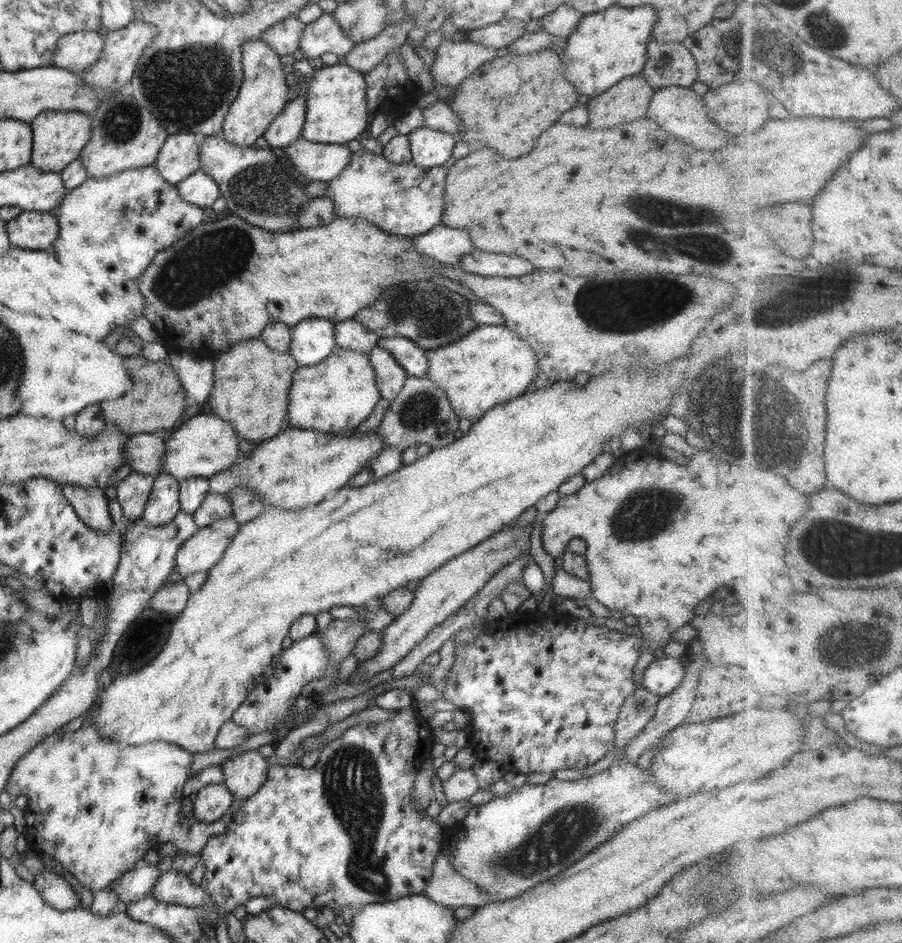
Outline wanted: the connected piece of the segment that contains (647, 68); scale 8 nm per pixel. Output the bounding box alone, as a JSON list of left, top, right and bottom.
[640,41,697,89]

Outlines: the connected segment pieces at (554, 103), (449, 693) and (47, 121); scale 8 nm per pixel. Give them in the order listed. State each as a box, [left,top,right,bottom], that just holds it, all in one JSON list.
[[449,49,578,158],[442,610,644,774],[29,111,91,172]]

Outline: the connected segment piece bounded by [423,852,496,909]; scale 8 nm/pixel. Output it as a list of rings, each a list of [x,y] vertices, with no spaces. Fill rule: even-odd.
[[[443,852],[436,857],[431,871],[432,876],[424,886],[423,895],[436,904],[452,909],[458,906],[480,908],[490,901],[496,901],[483,894],[477,884],[458,874],[452,868],[449,856]]]

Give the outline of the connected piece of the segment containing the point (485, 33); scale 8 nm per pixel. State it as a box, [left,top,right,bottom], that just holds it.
[465,21,526,49]

